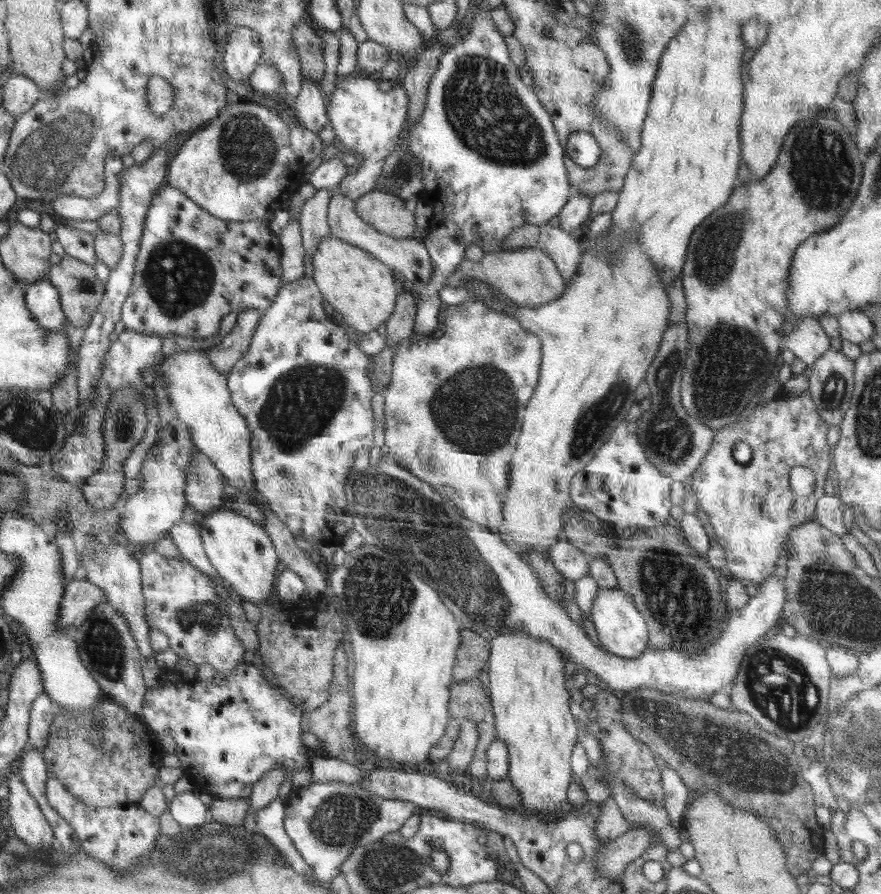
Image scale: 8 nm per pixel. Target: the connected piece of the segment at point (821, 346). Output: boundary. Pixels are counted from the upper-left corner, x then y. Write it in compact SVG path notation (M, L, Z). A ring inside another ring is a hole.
M804 318L794 324L791 332L783 336L782 347L801 358L807 366L830 349L830 338L816 318Z

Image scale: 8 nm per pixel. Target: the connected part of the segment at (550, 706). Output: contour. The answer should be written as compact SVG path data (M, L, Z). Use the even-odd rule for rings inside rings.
M500 632L496 638L490 641L491 651L487 661L488 679L489 679L489 698L491 699L491 705L494 713L494 726L496 729L495 738L499 738L506 743L508 747L508 774L507 779L512 783L514 788L519 790L522 798L522 807L528 812L533 811L544 812L548 810L550 814L554 812L561 812L562 805L566 802L567 790L575 778L573 770L571 769L571 755L574 745L577 743L577 721L572 717L569 709L569 700L574 700L570 693L566 690L566 678L565 664L562 653L555 647L552 646L547 640L535 640L530 634L524 634L523 632Z

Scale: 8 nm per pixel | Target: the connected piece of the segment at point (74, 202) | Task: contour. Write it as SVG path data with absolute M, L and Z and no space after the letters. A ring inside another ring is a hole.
M108 155L105 160L105 187L102 193L94 197L62 196L50 201L54 209L54 217L72 218L76 220L96 220L112 209L116 209L120 202L120 176L125 170L119 156Z

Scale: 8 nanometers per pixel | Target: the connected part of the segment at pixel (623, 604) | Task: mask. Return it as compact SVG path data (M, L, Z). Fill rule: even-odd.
M600 589L591 606L591 618L602 648L621 658L638 658L648 646L647 622L622 589Z

